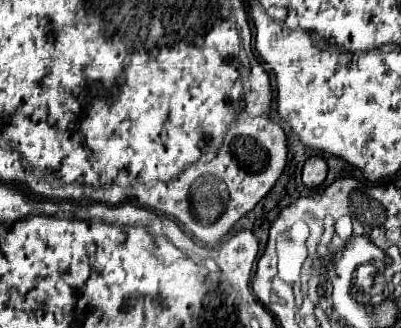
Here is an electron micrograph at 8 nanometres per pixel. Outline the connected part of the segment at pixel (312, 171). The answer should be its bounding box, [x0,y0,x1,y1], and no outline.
[302,156,326,188]

